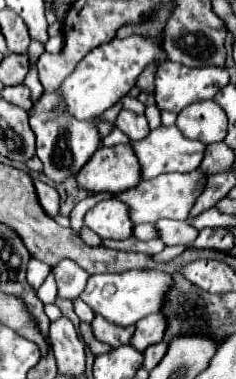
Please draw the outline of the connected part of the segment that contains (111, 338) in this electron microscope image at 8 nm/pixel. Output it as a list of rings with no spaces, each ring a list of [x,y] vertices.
[[[95,316],[95,320],[91,322],[93,326],[93,334],[99,342],[105,342],[113,348],[117,346],[123,346],[123,344],[129,344],[131,336],[133,336],[133,328],[135,326],[129,326],[129,328],[121,328],[121,326],[115,326],[115,324],[109,324],[105,318],[101,316]]]

